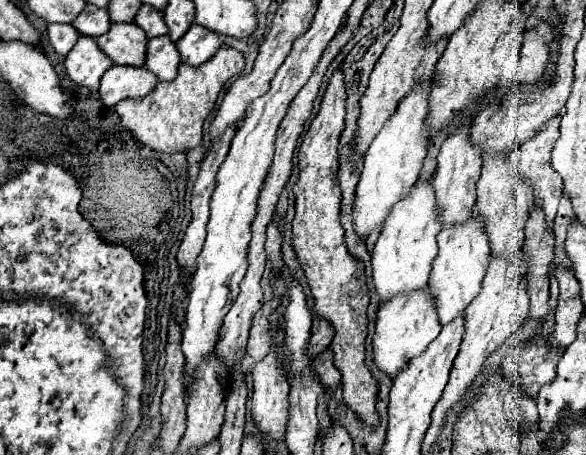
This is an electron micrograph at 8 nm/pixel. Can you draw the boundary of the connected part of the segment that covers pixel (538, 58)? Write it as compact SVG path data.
M540 23L534 29L526 31L526 43L522 47L522 59L516 67L516 77L524 83L536 85L540 81L542 69L548 61L548 43L554 41L552 25Z

